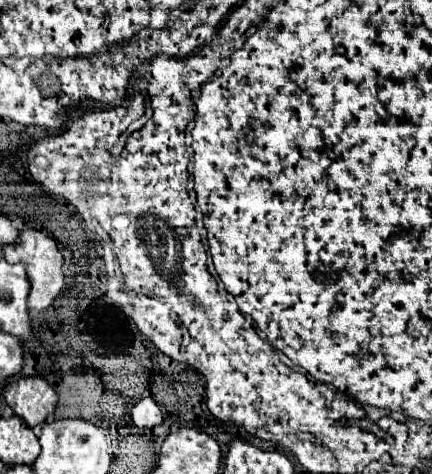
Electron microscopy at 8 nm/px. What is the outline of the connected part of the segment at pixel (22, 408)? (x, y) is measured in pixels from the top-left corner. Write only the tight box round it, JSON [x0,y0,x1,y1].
[3,376,57,428]

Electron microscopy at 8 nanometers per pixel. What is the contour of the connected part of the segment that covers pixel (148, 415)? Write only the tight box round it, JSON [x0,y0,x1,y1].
[131,396,163,428]

